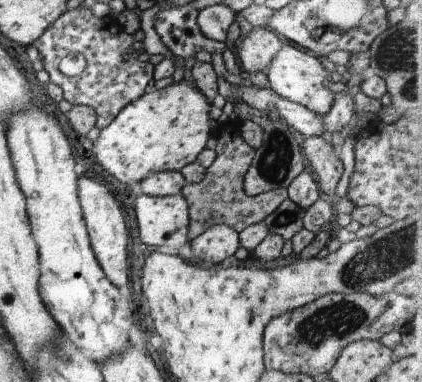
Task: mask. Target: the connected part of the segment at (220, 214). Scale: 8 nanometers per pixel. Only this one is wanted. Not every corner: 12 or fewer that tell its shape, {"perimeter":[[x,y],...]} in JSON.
{"perimeter":[[239,122],[220,130],[216,159],[181,195],[188,240],[216,224],[263,222],[285,189],[244,192],[255,148]]}

